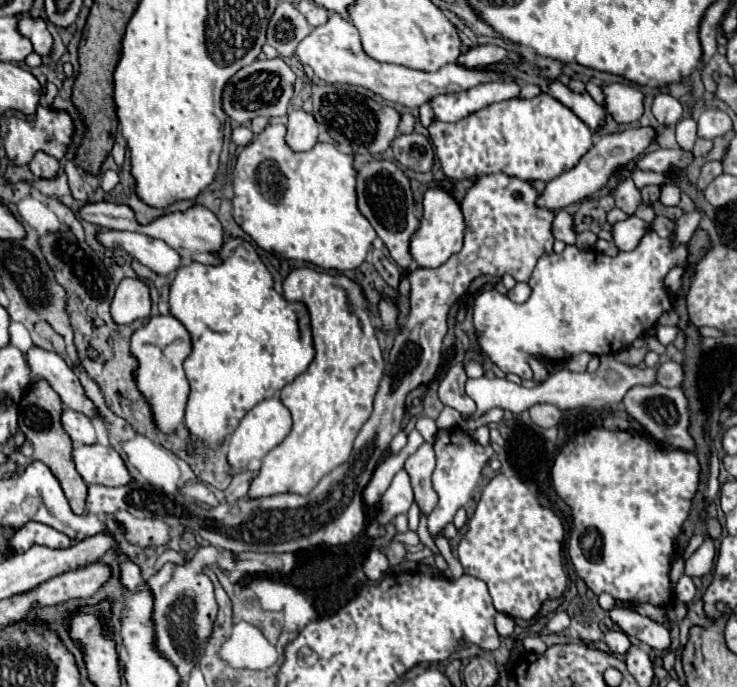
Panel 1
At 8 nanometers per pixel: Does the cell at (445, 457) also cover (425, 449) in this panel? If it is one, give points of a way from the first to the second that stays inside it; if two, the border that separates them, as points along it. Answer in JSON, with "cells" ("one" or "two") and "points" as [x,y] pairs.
{"cells":"two","points":[[427,515],[432,513],[439,500],[438,493],[433,489],[432,482],[432,474],[436,467],[436,453],[433,449],[433,444]]}

